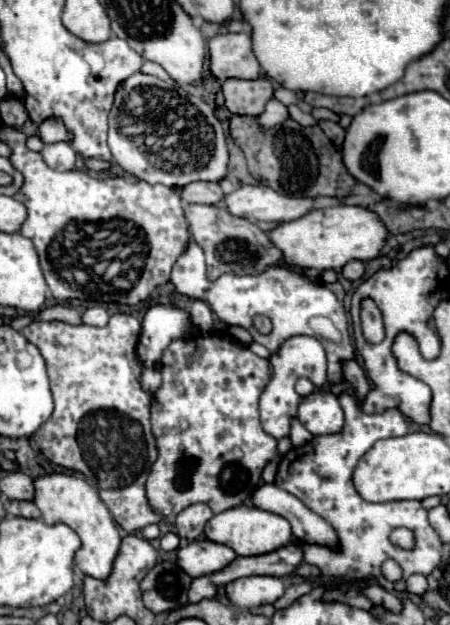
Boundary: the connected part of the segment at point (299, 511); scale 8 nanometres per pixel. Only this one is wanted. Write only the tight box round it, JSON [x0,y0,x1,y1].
[252,484,338,548]

